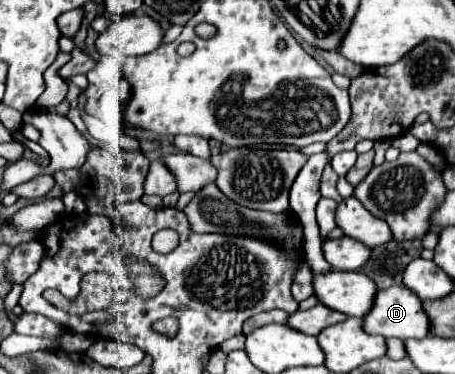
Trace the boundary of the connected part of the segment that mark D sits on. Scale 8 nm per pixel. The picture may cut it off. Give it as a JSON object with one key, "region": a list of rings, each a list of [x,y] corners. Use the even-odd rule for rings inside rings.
{"region":[[[392,287],[376,293],[376,301],[372,311],[364,317],[364,331],[370,335],[382,335],[382,337],[396,337],[402,341],[408,339],[424,339],[428,337],[428,315],[424,313],[424,305],[420,297],[416,297],[408,287]]]}

